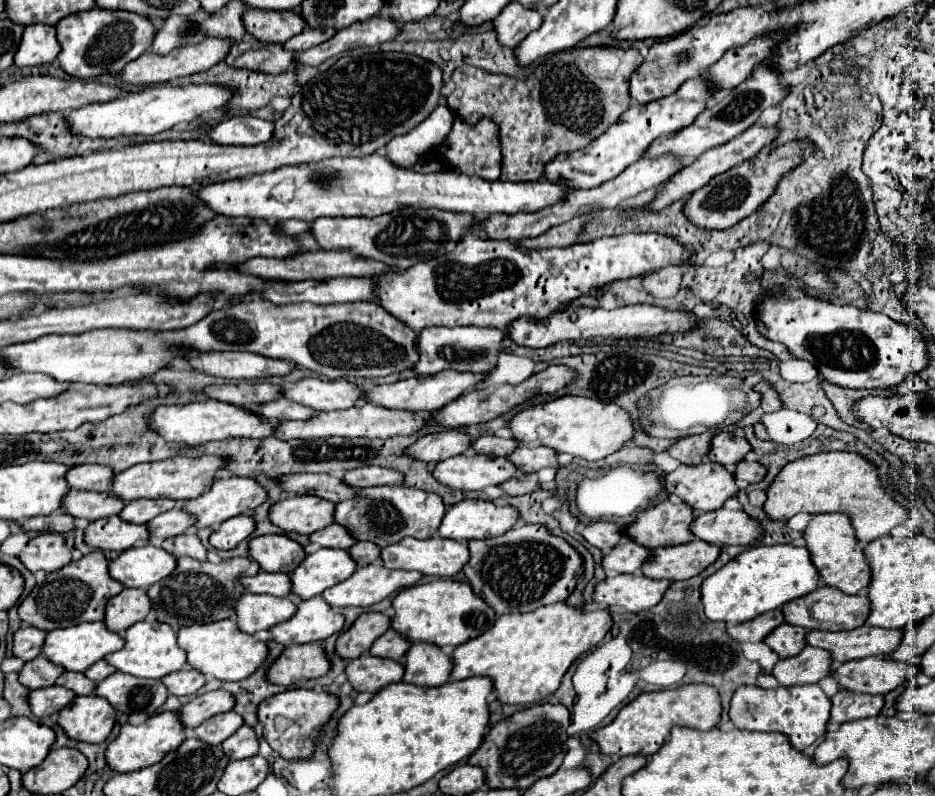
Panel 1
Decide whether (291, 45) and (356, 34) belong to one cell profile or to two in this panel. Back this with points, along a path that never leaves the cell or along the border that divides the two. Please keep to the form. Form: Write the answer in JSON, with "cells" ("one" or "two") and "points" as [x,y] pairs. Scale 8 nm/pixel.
{"cells":"two","points":[[296,54],[328,41],[331,37],[335,36],[337,30]]}

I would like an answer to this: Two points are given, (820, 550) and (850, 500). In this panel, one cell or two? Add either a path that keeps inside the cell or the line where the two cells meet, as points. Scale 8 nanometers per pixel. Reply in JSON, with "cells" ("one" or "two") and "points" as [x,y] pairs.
{"cells":"two","points":[[814,516],[834,512],[848,515],[855,528],[859,543],[865,547]]}

